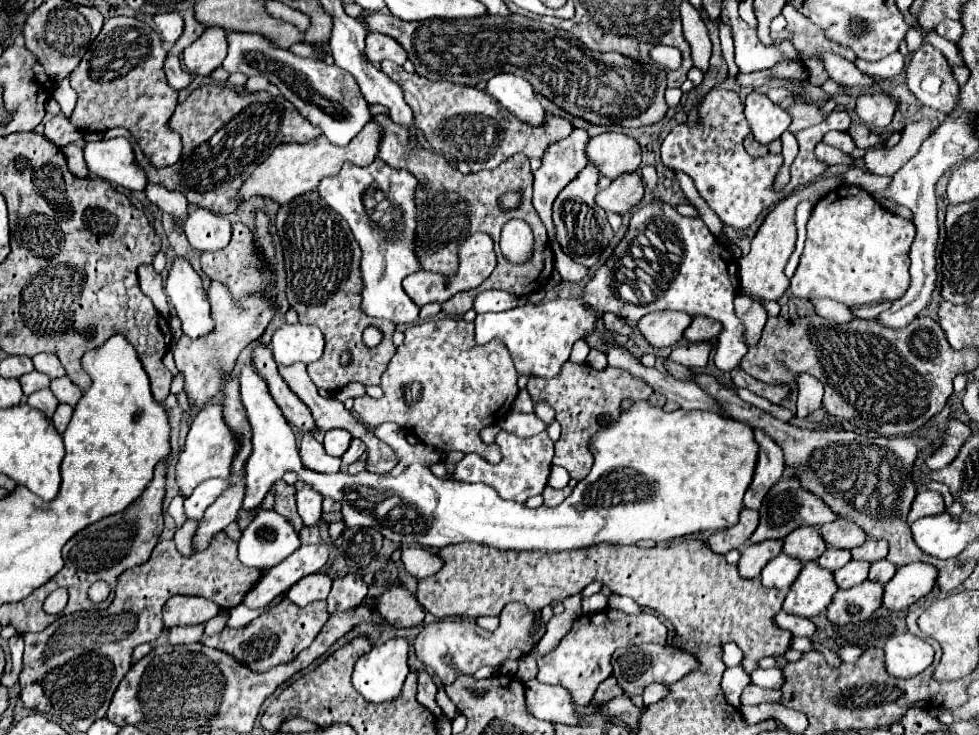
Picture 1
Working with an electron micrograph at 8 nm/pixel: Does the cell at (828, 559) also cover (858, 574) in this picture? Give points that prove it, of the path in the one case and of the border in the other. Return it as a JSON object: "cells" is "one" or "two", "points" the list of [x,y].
{"cells":"two","points":[[833,572],[835,572],[835,570],[839,570],[839,568],[843,568],[843,566],[845,566],[845,564],[848,564],[852,559]]}

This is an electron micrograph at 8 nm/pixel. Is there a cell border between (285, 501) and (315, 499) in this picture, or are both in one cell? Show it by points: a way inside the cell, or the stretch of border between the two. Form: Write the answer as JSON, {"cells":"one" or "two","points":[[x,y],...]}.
{"cells":"two","points":[[296,490],[297,512],[299,513],[300,519],[302,519],[304,526]]}

